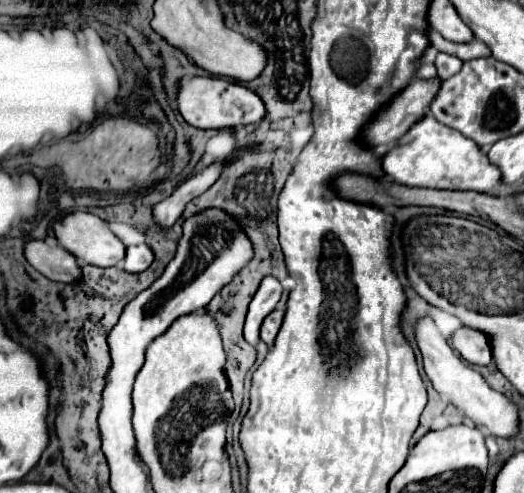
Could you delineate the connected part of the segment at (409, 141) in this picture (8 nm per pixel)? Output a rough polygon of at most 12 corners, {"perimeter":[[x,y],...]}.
{"perimeter":[[431,113],[385,157],[405,187],[495,195],[499,167]]}

